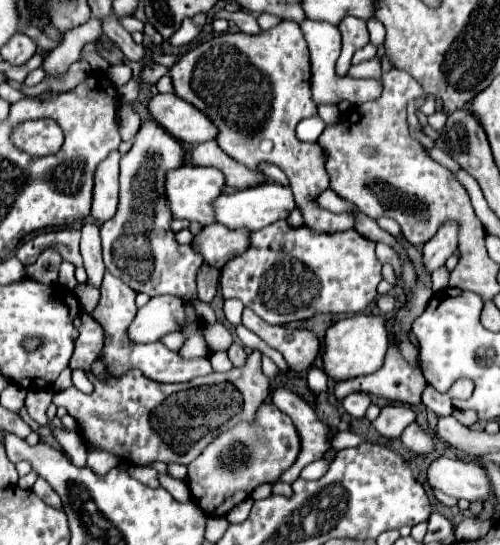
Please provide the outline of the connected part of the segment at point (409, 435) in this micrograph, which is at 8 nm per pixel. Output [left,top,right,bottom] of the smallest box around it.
[402,422,436,456]

